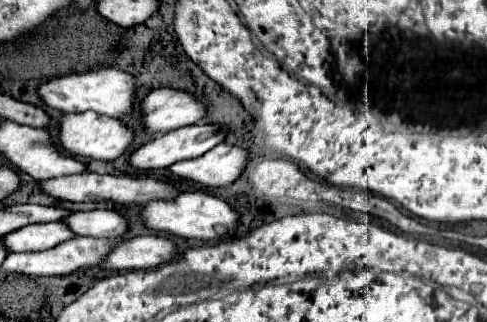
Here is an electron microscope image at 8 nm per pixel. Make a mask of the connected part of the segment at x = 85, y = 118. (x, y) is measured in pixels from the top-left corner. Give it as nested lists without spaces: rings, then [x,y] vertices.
[[[82,112],[82,114],[62,114],[58,122],[58,142],[64,152],[80,158],[94,158],[94,160],[114,160],[130,146],[134,132],[126,128],[120,120],[102,116],[96,112]]]

